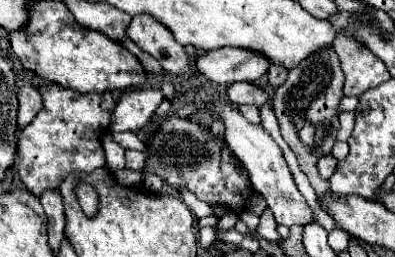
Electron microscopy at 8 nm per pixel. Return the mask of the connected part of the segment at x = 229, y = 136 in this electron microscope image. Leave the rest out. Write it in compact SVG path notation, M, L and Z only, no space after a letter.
M216 103L212 107L214 115L218 115L224 125L226 125L226 143L228 147L236 153L236 157L242 161L242 165L248 169L250 173L250 181L254 185L254 189L258 193L262 193L262 197L266 199L268 207L272 209L274 217L276 217L276 223L278 225L286 225L286 227L292 227L292 225L306 225L306 223L312 223L314 221L314 211L312 207L306 203L306 197L298 191L296 183L294 183L294 177L286 165L286 159L282 155L282 149L274 143L274 139L262 129L262 125L254 125L254 123L248 123L240 111L236 107L230 107L230 105L224 105L224 103Z

